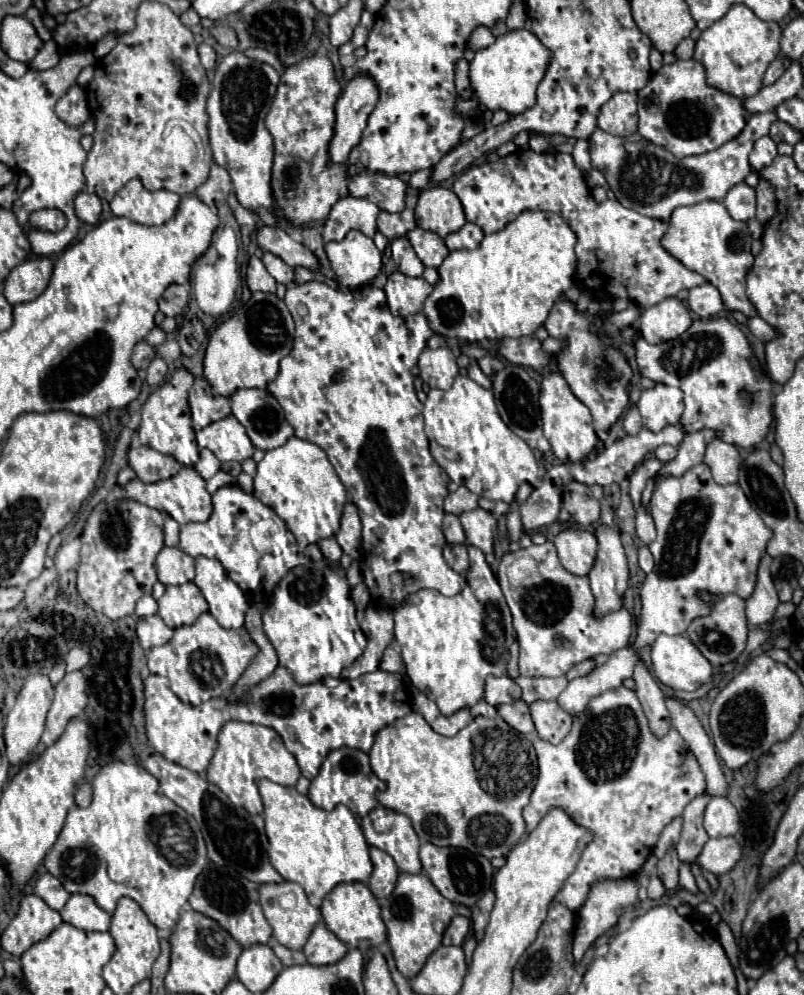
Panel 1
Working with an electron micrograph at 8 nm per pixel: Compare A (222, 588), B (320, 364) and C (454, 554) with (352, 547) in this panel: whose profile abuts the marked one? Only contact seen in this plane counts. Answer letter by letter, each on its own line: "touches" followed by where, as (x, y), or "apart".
A: apart
B: touches (361, 539)
C: apart

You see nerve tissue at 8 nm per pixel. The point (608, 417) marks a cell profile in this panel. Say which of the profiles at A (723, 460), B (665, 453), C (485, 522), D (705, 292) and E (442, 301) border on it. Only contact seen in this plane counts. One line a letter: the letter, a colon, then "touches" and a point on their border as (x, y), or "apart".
A: apart
B: apart
C: apart
D: apart
E: touches (549, 311)

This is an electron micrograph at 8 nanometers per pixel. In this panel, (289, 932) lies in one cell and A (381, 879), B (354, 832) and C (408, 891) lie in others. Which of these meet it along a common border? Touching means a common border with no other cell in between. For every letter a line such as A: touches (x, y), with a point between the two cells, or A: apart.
A: apart
B: touches (307, 897)
C: apart

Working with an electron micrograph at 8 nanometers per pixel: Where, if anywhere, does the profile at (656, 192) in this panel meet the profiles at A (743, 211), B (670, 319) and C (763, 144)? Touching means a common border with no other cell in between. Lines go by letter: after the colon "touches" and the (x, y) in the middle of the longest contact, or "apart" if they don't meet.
A: touches (731, 187)
B: apart
C: touches (751, 150)

